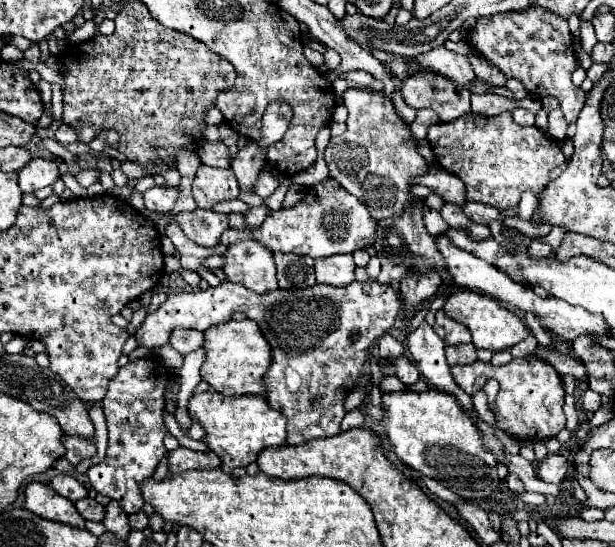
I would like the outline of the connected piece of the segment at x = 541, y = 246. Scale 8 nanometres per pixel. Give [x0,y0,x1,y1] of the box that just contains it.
[529,237,553,259]

